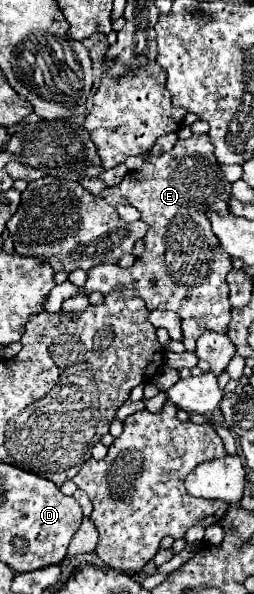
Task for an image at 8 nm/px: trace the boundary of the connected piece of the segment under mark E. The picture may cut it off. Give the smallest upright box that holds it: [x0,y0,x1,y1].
[44,133,232,351]

